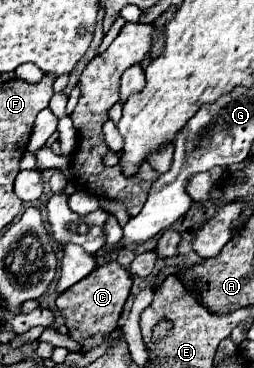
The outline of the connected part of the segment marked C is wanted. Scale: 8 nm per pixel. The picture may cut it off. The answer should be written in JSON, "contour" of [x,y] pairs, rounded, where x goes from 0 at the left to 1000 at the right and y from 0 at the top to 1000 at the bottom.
{"contour":[[[425,712],[370,728],[339,755],[323,755],[220,810],[220,842],[252,864],[276,918],[323,940],[315,957],[346,957],[354,946],[402,940],[417,918],[449,902],[488,821],[512,804],[512,783],[520,783],[512,739],[480,728],[465,712]]]}

